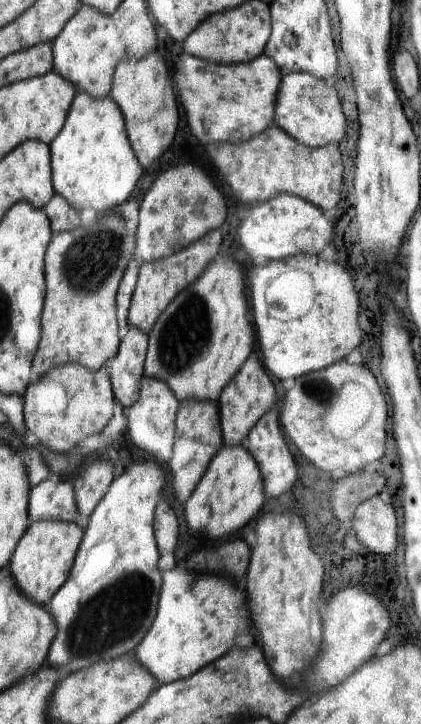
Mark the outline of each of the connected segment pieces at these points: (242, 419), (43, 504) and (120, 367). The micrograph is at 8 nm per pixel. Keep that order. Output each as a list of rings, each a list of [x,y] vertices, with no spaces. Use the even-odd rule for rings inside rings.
[[[251,352],[246,362],[234,375],[234,378],[223,388],[216,402],[219,410],[223,444],[228,447],[242,446],[242,442],[247,438],[251,428],[255,427],[260,417],[271,410],[274,400],[276,400],[276,392],[274,392],[272,380],[268,377],[262,359],[258,360],[256,354]]]
[[[50,477],[30,489],[30,522],[80,521],[75,487],[70,480]]]
[[[129,327],[124,338],[120,341],[116,356],[110,360],[110,363],[106,364],[115,399],[120,402],[124,412],[138,400],[139,386],[144,376],[143,368],[148,341],[148,335],[143,333],[139,328]]]

